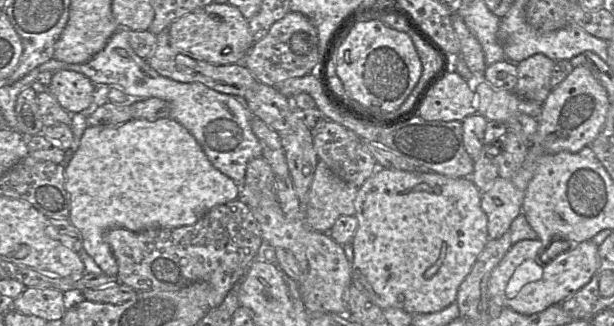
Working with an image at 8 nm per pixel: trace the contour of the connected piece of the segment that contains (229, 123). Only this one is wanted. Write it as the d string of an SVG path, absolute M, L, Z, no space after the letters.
M120 28L112 35L105 48L86 63L70 64L51 58L37 68L39 73L46 70L82 73L95 85L117 86L131 100L156 97L169 102L169 117L184 126L194 136L212 165L239 186L244 182L247 164L262 156L261 145L251 129L252 113L242 100L220 93L202 83L178 82L160 75L145 59L135 54L129 43L129 29Z

